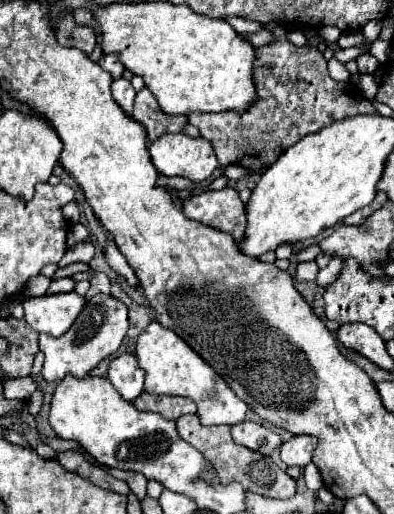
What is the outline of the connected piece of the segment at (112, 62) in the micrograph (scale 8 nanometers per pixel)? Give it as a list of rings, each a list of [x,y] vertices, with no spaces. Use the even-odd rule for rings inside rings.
[[[104,55],[100,61],[98,61],[98,65],[102,67],[102,69],[106,69],[114,79],[118,79],[118,77],[122,77],[122,73],[124,73],[124,65],[120,63],[120,59],[118,59],[118,55]]]

